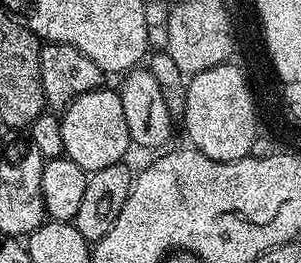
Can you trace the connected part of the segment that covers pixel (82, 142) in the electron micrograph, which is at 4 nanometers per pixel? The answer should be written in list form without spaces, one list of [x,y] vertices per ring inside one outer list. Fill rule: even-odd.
[[[101,88],[78,96],[59,115],[62,124],[63,157],[74,160],[78,168],[86,171],[119,166],[125,161],[128,146],[133,145],[126,116],[122,113],[122,100],[115,89]]]

